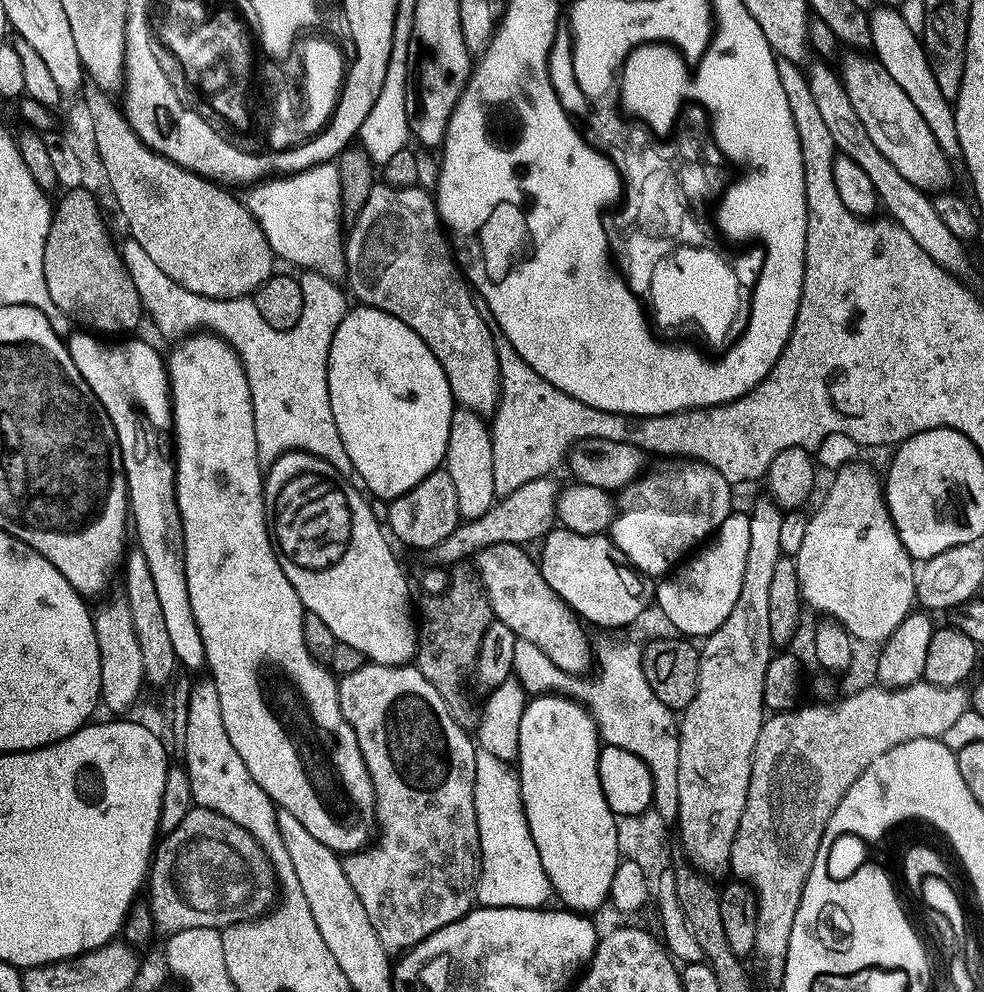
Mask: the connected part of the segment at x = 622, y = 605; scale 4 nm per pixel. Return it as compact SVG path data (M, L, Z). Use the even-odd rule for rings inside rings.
M563 526L553 527L539 545L538 563L542 578L560 599L589 625L624 628L632 624L653 603L654 592L627 564L626 553L607 535L587 536ZM589 620L589 621L588 621Z

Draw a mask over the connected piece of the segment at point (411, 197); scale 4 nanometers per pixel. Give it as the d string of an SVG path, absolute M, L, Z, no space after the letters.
M387 182L373 183L366 206L362 206L351 224L352 233L346 236L349 245L356 244L356 257L352 260L351 295L356 295L361 305L383 308L394 318L406 322L406 326L410 326L410 330L414 330L418 338L430 346L434 358L438 358L446 374L446 382L450 382L452 399L459 407L481 414L495 413L500 402L500 371L498 350L494 346L494 328L486 319L473 289L464 279L460 265L456 263L449 237L440 222L440 213L436 210L433 193L429 189L427 192L424 186L395 188Z

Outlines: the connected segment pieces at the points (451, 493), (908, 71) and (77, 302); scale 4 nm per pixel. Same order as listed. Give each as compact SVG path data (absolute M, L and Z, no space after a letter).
M437 470L426 478L422 478L418 486L396 497L387 505L387 508L386 524L390 532L392 527L391 535L393 537L396 535L402 543L409 544L412 548L435 549L436 545L441 544L462 520L458 510L456 487L446 470Z
M880 8L870 16L871 49L874 58L902 86L906 98L914 102L914 107L922 118L926 118L926 126L930 126L930 134L938 138L938 146L947 154L949 160L956 162L962 157L962 146L958 142L958 126L953 101L948 100L938 90L938 81L934 79L934 70L930 70L928 55L924 49L924 41L914 29L908 25L908 20L900 12L891 12L888 8Z
M74 186L60 201L58 199L55 201L44 247L46 290L50 290L54 306L58 306L58 310L62 310L62 314L67 316L73 325L96 334L108 334L104 332L132 334L139 326L140 319L145 319L144 303L140 300L135 279L125 263L121 249L108 233L108 224L100 213L99 202L101 201L96 194L88 192L81 186Z

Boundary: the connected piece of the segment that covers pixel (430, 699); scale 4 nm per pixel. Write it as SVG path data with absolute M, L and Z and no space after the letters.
M365 662L360 669L354 673L339 677L338 698L340 709L354 734L358 738L358 746L363 750L362 758L366 762L366 768L370 770L370 778L374 782L376 791L376 823L378 825L378 839L374 846L369 846L358 852L347 853L343 857L343 865L346 878L350 880L351 886L358 894L368 915L372 928L376 930L383 948L389 952L404 952L412 948L418 942L426 939L435 930L441 929L450 922L462 918L471 912L476 900L476 884L480 880L480 839L478 838L478 822L474 810L474 762L478 751L473 737L463 732L461 721L457 719L451 708L426 682L426 678L414 666L401 666L398 664L374 664Z

